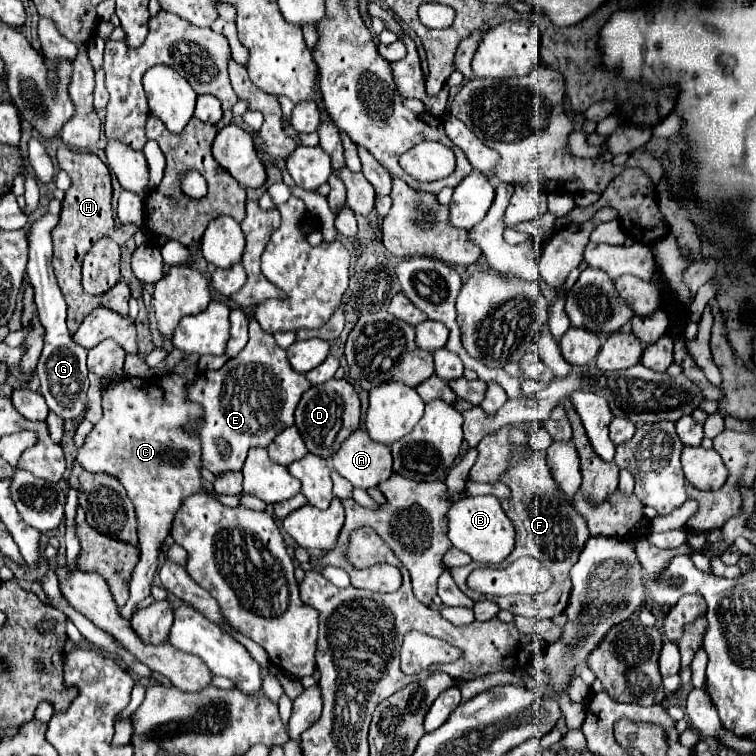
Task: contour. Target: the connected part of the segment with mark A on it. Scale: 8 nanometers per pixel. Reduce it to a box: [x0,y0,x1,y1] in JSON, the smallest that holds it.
[333,430,393,488]

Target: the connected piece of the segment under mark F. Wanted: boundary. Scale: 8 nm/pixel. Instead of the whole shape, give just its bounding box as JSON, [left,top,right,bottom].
[499,448,591,618]

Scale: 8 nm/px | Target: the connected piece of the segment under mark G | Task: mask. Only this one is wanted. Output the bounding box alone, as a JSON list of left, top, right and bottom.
[27,214,89,420]

